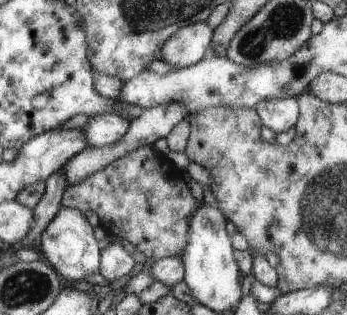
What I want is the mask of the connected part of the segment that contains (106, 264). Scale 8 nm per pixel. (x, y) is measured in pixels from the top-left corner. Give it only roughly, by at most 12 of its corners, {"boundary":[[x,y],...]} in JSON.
{"boundary":[[120,242],[100,250],[98,272],[109,285],[125,276],[133,258]]}

